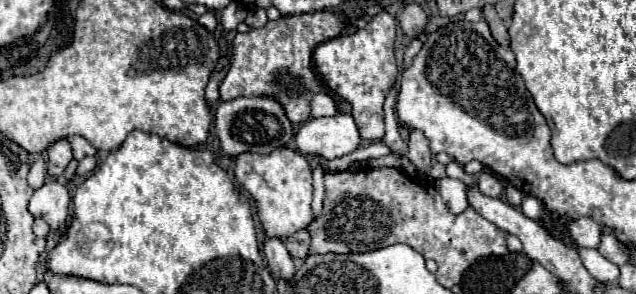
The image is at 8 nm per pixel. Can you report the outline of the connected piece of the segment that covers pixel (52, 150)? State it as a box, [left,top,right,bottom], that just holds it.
[47,139,73,179]

